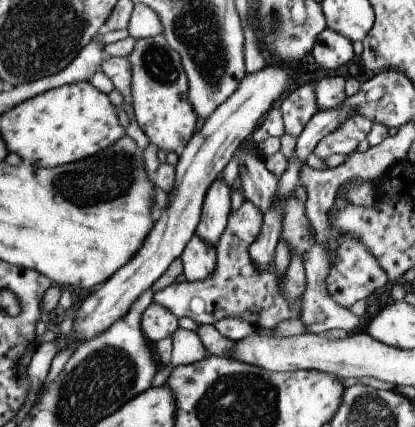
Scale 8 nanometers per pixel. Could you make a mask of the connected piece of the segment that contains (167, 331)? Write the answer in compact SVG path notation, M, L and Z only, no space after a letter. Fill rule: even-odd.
M151 302L140 317L143 335L149 341L161 341L169 337L178 328L178 318L168 309Z

